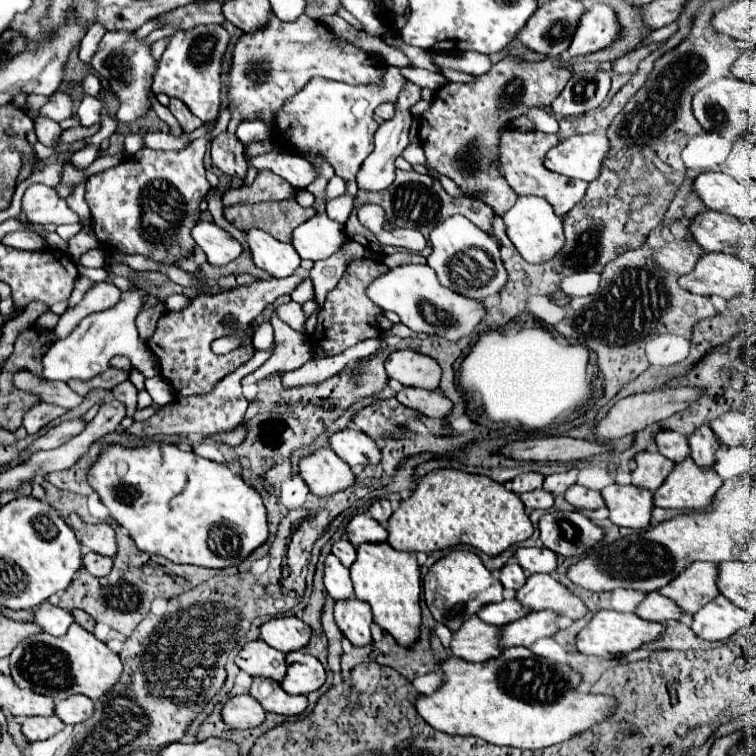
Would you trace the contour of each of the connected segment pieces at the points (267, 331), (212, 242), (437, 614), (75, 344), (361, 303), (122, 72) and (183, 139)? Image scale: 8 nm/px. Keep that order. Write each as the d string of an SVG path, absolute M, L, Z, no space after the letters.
M265 321L265 323L261 323L261 325L257 327L257 331L255 331L253 349L255 349L255 351L269 351L269 349L271 349L271 341L273 341L273 337L271 337L271 323Z
M199 221L193 227L193 239L203 249L211 265L227 265L243 253L241 243L213 221Z
M451 551L443 559L439 559L423 579L425 601L435 621L443 623L451 631L459 629L463 621L475 615L483 605L503 601L503 585L499 579L491 575L491 571L483 565L483 561L471 551Z
M133 283L135 291L123 291L117 305L87 315L69 337L59 339L49 347L49 351L43 357L43 375L51 381L69 381L69 379L81 379L89 381L95 375L101 375L109 367L109 359L115 355L125 355L131 359L133 369L143 373L147 379L159 375L159 365L155 365L155 357L151 357L151 351L147 345L139 339L135 317L143 309L147 301L147 289L141 283Z
M359 259L345 269L337 287L327 293L325 303L323 303L323 311L319 311L317 326L310 337L310 342L315 347L322 348L327 357L339 355L341 351L349 349L357 341L371 339L371 337L381 337L377 317L383 315L383 311L375 303L369 301L367 285L371 285L371 281L375 277L383 275L383 273L387 273L387 265L375 263L371 259Z
M107 31L91 65L97 75L109 83L111 91L119 99L119 121L135 123L137 119L147 115L147 111L151 109L151 81L157 69L157 61L151 55L151 45L135 37L135 31Z
M157 131L157 133L147 133L145 135L145 145L151 149L185 149L185 145L189 145L193 139L189 135L181 135L181 137L171 137L165 131Z

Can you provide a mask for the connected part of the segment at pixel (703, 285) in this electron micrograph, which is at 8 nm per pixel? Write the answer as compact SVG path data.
M705 253L695 269L689 273L689 275L683 275L679 279L679 285L691 293L697 293L697 295L719 295L723 299L733 299L733 297L753 297L755 293L755 271L749 263L741 261L739 257L733 257L733 255L727 255L727 253Z

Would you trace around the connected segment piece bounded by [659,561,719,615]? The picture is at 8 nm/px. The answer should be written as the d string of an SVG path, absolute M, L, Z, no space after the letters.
M697 561L691 563L681 575L677 575L669 585L661 587L659 593L673 599L685 613L693 615L703 605L707 605L707 601L719 595L715 581L717 581L717 565Z

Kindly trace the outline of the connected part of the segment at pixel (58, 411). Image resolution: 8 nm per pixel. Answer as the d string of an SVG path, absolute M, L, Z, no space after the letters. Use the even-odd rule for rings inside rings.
M39 403L35 407L31 407L25 417L23 417L23 427L27 429L29 435L37 433L41 427L45 427L47 423L51 423L53 419L65 415L69 409L57 407L57 405L47 405L47 403Z

